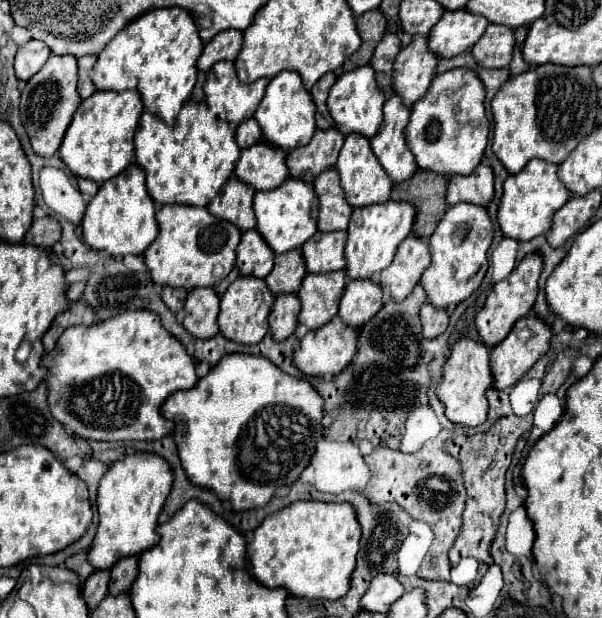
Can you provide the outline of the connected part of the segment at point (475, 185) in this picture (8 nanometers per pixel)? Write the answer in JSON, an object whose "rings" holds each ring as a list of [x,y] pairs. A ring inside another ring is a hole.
{"rings":[[[478,164],[472,174],[456,174],[450,178],[446,200],[450,206],[458,202],[472,202],[478,206],[488,206],[494,198],[494,172],[488,164]]]}

